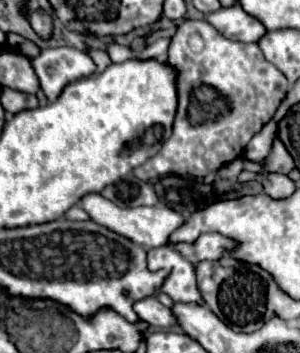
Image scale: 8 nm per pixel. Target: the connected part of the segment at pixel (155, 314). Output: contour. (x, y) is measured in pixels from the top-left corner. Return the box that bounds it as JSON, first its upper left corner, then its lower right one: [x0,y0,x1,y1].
[134,297,178,329]

